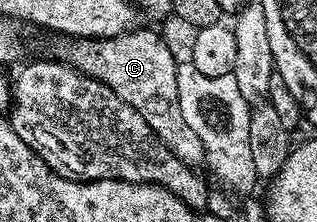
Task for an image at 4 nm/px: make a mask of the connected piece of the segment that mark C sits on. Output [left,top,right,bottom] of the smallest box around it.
[66,27,205,169]

